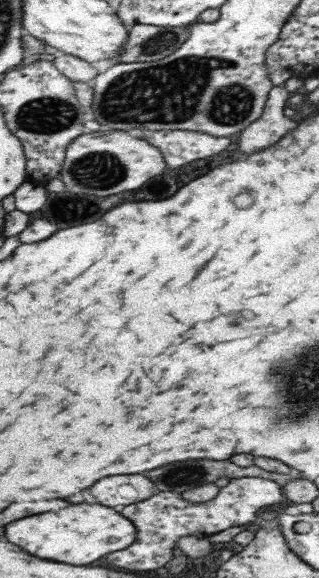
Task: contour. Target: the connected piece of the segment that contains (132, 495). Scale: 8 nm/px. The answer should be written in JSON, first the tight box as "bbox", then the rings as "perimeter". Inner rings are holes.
{"bbox":[92,476,156,506],"perimeter":[[[112,476],[98,482],[92,490],[92,494],[98,498],[98,502],[104,502],[106,506],[128,506],[134,502],[142,502],[154,496],[156,484],[142,476]]]}

